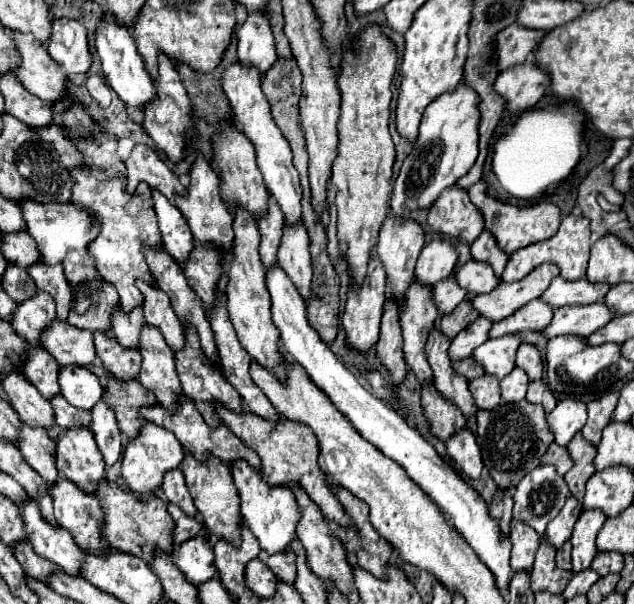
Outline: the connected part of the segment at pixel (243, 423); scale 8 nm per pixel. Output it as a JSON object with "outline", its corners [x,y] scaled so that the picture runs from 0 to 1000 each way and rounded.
{"outline":[[[344,672],[344,689],[391,742],[397,742],[410,755],[413,772],[416,772],[413,791],[423,801],[429,801],[429,805],[473,801],[473,808],[479,808],[479,815],[486,815],[486,821],[508,841],[511,854],[524,868],[533,868],[533,871],[549,868],[549,854],[543,854],[543,841],[536,841],[536,828],[530,828],[530,821],[524,821],[524,815],[517,815],[514,788],[502,772],[505,742],[498,735],[495,715],[486,705],[479,705],[473,699],[461,699],[461,695],[448,695],[448,699],[435,702],[435,699],[423,699],[397,682],[372,685],[350,672]]]}

